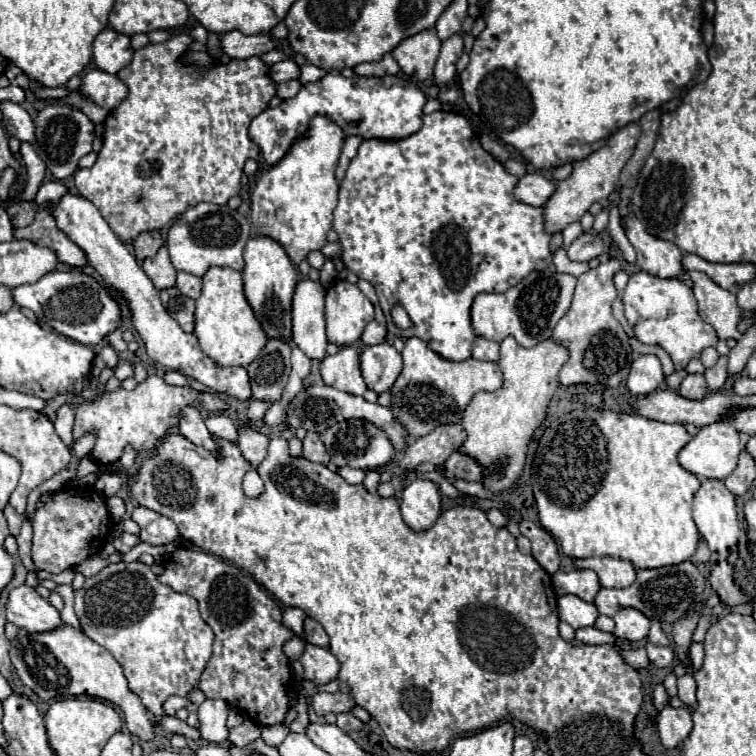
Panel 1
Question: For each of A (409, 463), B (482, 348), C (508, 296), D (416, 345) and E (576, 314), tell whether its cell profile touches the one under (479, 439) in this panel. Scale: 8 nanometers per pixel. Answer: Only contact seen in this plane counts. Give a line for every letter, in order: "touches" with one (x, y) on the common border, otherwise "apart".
A: touches (465, 437)
B: touches (498, 352)
C: touches (521, 344)
D: touches (485, 391)
E: touches (565, 361)

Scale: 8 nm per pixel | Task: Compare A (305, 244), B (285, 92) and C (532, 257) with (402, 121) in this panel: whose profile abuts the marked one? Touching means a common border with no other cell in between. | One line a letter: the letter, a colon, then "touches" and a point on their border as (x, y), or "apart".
A: touches (305, 129)
B: touches (295, 95)
C: touches (398, 138)

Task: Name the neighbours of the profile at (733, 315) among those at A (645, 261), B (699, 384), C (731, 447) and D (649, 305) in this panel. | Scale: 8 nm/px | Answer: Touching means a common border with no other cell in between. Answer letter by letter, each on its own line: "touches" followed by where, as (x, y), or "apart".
A: touches (689, 278)
B: apart
C: apart
D: touches (700, 316)

